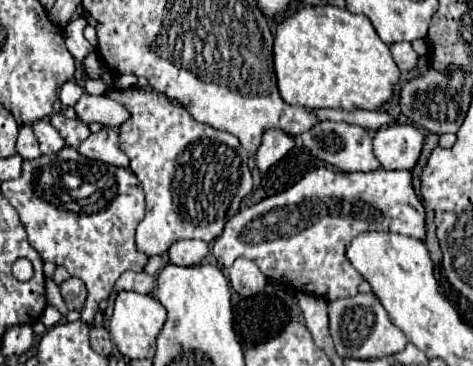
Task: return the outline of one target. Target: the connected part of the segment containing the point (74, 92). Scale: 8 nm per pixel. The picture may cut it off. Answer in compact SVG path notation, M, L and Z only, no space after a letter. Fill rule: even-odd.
M65 82L59 92L59 100L63 106L75 106L77 100L83 96L83 88L77 82Z

